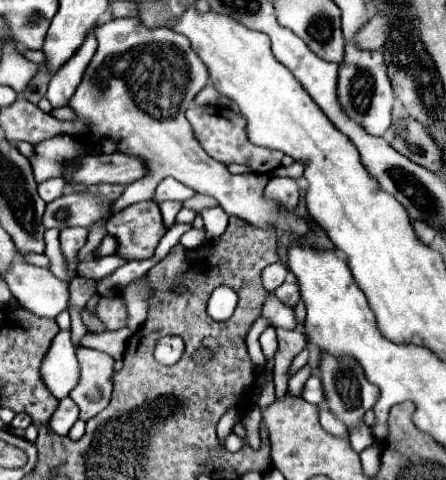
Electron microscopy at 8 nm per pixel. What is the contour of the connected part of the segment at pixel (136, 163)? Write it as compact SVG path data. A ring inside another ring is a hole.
M111 153L111 155L87 155L81 161L79 171L73 175L73 181L83 185L97 183L133 183L135 179L143 179L147 175L147 167L143 167L141 159L135 155Z

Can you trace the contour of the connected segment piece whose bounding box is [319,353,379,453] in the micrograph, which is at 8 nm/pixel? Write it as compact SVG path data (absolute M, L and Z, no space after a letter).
M321 353L321 357L319 357L319 373L321 373L323 389L327 393L327 409L339 421L343 421L347 425L351 447L357 453L361 453L363 449L375 445L377 439L373 435L373 429L363 421L363 415L369 409L373 409L373 405L377 403L379 389L365 379L363 369L359 367L359 363L355 363L355 359L351 359L351 357L335 357L335 355Z

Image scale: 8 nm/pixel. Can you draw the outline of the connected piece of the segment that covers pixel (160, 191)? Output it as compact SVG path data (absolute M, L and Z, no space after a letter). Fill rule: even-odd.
M167 177L155 189L155 199L153 201L155 203L163 203L163 201L169 201L169 199L173 199L173 201L185 201L185 199L189 199L193 195L195 195L195 191L191 191L191 187L179 183L177 179Z

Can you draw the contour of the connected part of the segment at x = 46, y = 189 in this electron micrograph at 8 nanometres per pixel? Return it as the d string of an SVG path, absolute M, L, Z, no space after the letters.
M55 177L55 179L49 179L39 185L39 195L49 203L49 201L61 197L65 193L65 187L67 187L67 181L63 177Z

